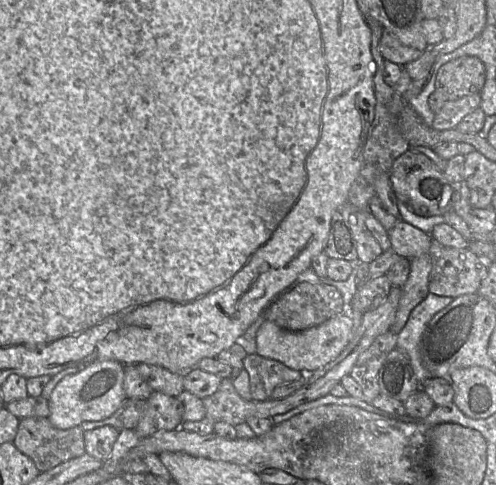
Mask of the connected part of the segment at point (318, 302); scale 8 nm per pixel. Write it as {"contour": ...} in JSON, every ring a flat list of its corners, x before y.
{"contour":[[309,282,294,283,280,293,264,311,264,319,282,329,298,332,323,324,329,319,347,311,340,292,329,285]]}

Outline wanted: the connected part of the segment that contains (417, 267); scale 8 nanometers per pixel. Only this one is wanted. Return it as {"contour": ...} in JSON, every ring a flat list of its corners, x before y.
{"contour":[[428,254,410,259,410,272,402,292,390,331,398,335,404,328,412,310,429,294,428,282,431,261]]}

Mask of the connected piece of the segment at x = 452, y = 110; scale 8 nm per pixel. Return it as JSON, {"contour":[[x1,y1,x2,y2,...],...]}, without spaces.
{"contour":[[474,93,453,101,446,101,443,107,434,115,432,128,443,131,455,129,457,124,469,113,479,108,480,93]]}

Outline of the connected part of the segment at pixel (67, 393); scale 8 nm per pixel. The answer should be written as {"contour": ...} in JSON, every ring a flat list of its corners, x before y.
{"contour":[[103,361,63,378,49,398,48,419,51,424,66,430,83,422,100,421,113,415,127,399,124,391,125,372,126,365,117,361]]}

